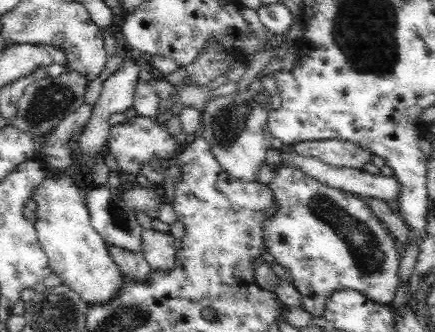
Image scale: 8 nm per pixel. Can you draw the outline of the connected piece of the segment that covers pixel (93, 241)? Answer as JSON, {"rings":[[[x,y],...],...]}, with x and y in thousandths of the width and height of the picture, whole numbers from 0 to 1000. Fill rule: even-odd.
{"rings":[[[120,521],[78,575],[87,608],[85,666],[78,672],[90,729],[108,765],[113,804],[143,840],[143,855],[166,870],[202,922],[223,925],[255,913],[290,867],[285,822],[264,792],[246,732],[207,663],[205,627],[182,590],[182,560],[159,524]]]}

